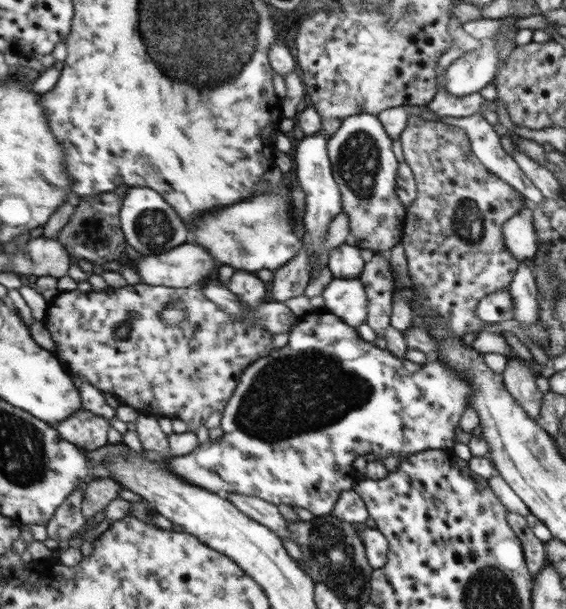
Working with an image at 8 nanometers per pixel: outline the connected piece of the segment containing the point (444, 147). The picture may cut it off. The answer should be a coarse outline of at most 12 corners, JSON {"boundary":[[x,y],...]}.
{"boundary":[[410,114],[410,285],[454,335],[488,324],[524,197],[465,128]]}

